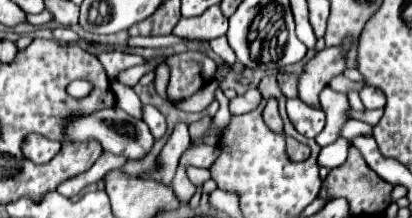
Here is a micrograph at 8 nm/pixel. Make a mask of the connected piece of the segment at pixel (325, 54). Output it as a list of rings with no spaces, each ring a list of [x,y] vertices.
[[[326,47],[316,53],[306,65],[298,79],[298,95],[304,97],[304,103],[320,109],[318,95],[336,75],[340,75],[346,67],[346,59],[342,59],[340,47]]]

